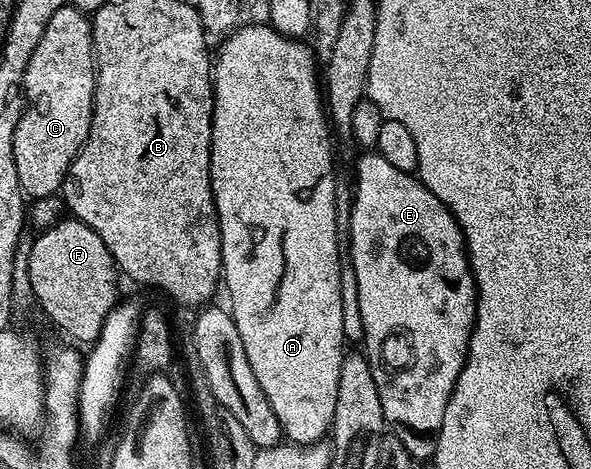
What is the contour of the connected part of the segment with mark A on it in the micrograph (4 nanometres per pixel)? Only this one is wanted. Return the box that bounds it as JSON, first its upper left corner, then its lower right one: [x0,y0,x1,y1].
[211,23,343,444]

